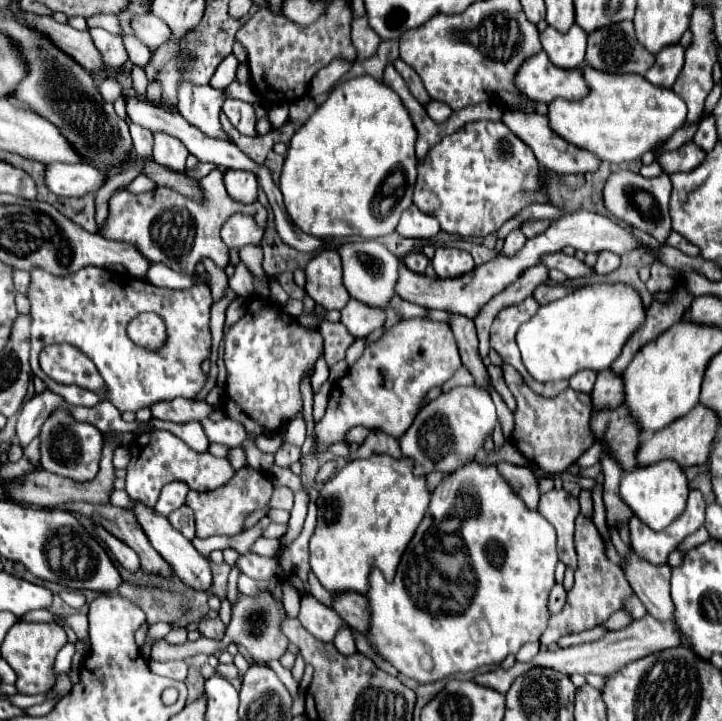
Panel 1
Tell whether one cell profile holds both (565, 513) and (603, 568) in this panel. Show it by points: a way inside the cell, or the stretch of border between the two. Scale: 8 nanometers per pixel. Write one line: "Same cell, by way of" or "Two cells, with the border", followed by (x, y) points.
Two cells, with the border (575, 569), (577, 567), (577, 553), (573, 542), (573, 536), (575, 533), (575, 520), (581, 512)

